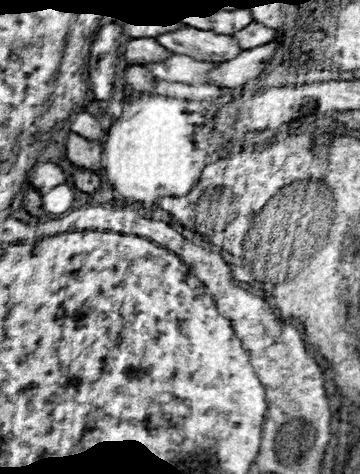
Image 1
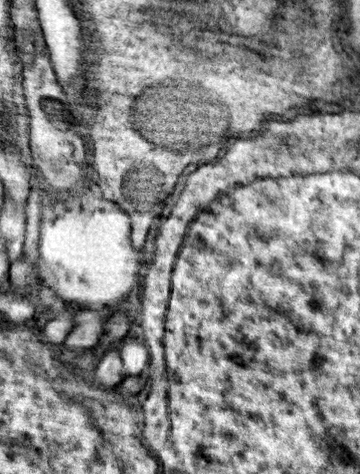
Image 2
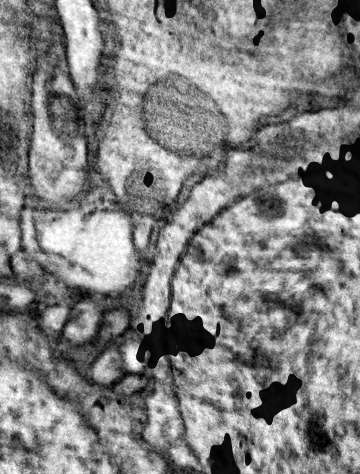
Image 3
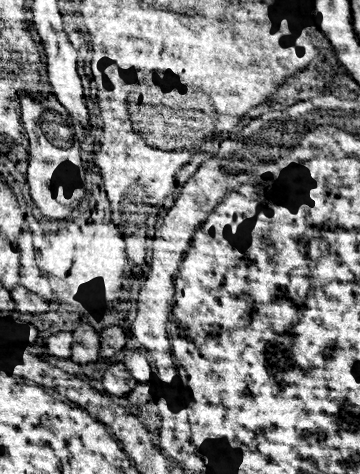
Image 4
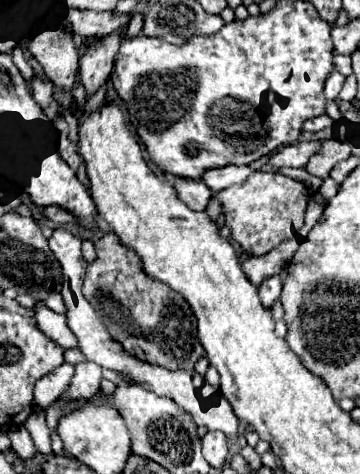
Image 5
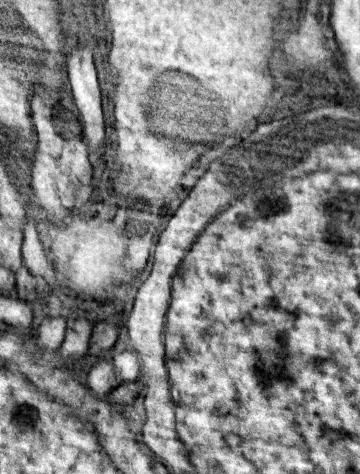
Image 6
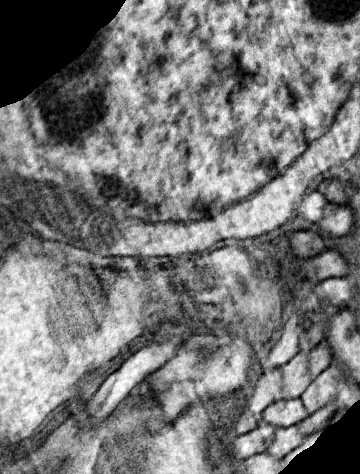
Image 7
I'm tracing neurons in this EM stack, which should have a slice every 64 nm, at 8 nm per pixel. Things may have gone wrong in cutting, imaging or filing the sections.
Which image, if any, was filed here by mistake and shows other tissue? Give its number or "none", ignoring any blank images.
5

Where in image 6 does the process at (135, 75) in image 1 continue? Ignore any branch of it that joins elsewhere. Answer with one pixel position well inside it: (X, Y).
(32, 286)

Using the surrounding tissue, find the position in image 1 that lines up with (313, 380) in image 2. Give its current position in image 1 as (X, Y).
(54, 380)

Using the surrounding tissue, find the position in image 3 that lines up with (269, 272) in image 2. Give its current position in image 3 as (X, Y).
(268, 270)

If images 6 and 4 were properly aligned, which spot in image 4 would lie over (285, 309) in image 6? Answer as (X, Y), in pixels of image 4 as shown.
(291, 302)

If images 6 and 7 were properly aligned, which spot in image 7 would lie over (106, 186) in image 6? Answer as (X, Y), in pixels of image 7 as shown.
(185, 325)

